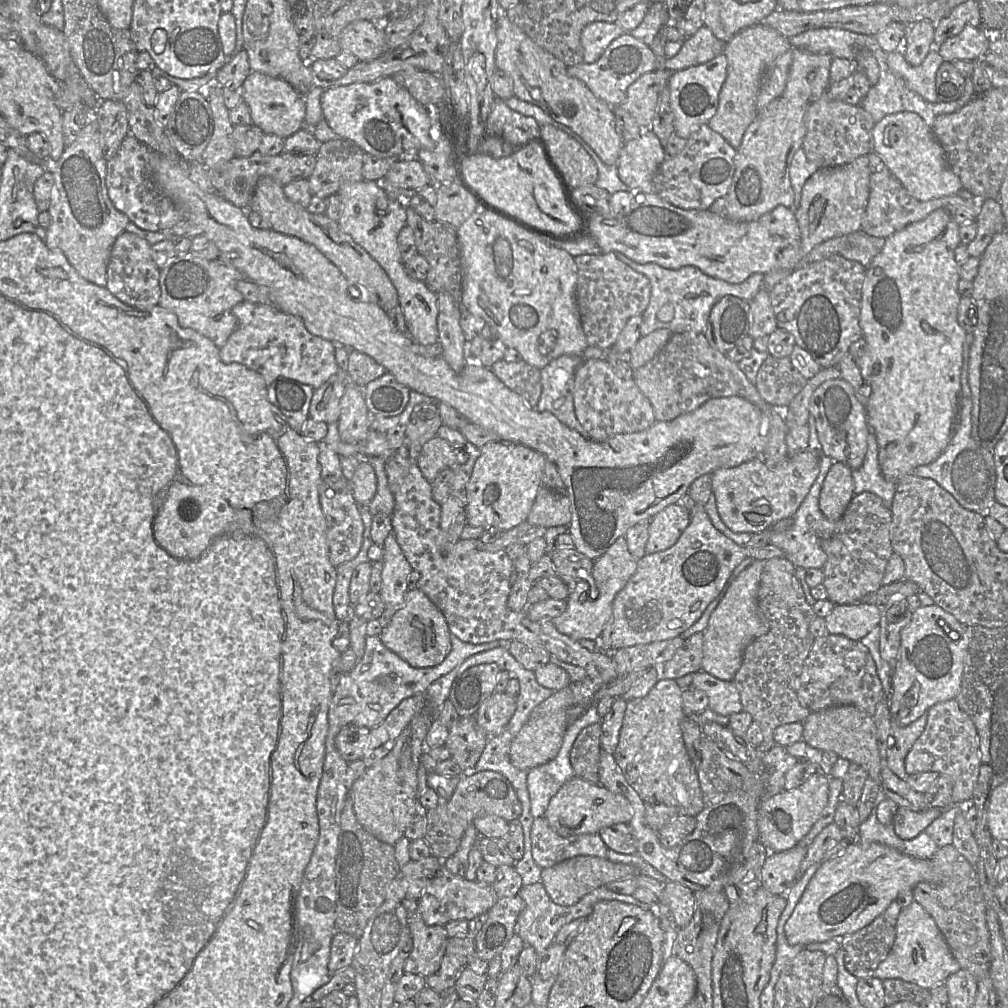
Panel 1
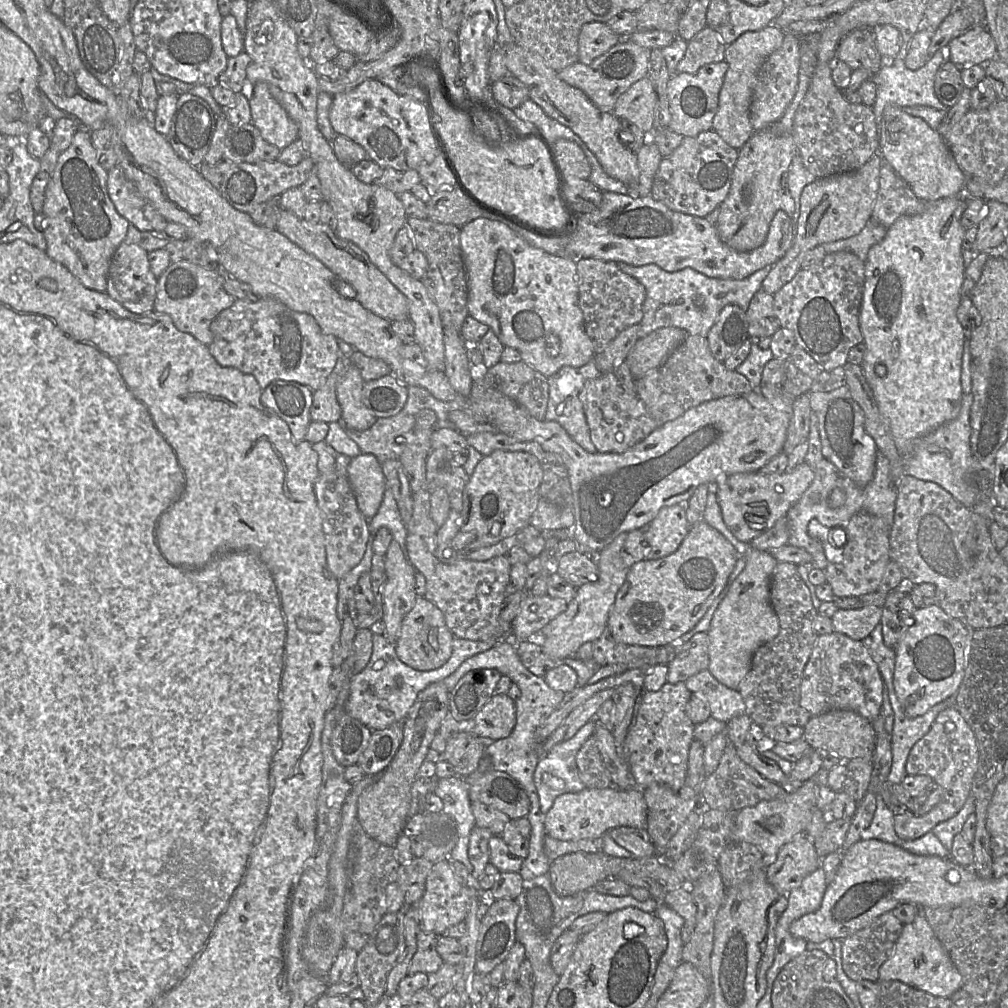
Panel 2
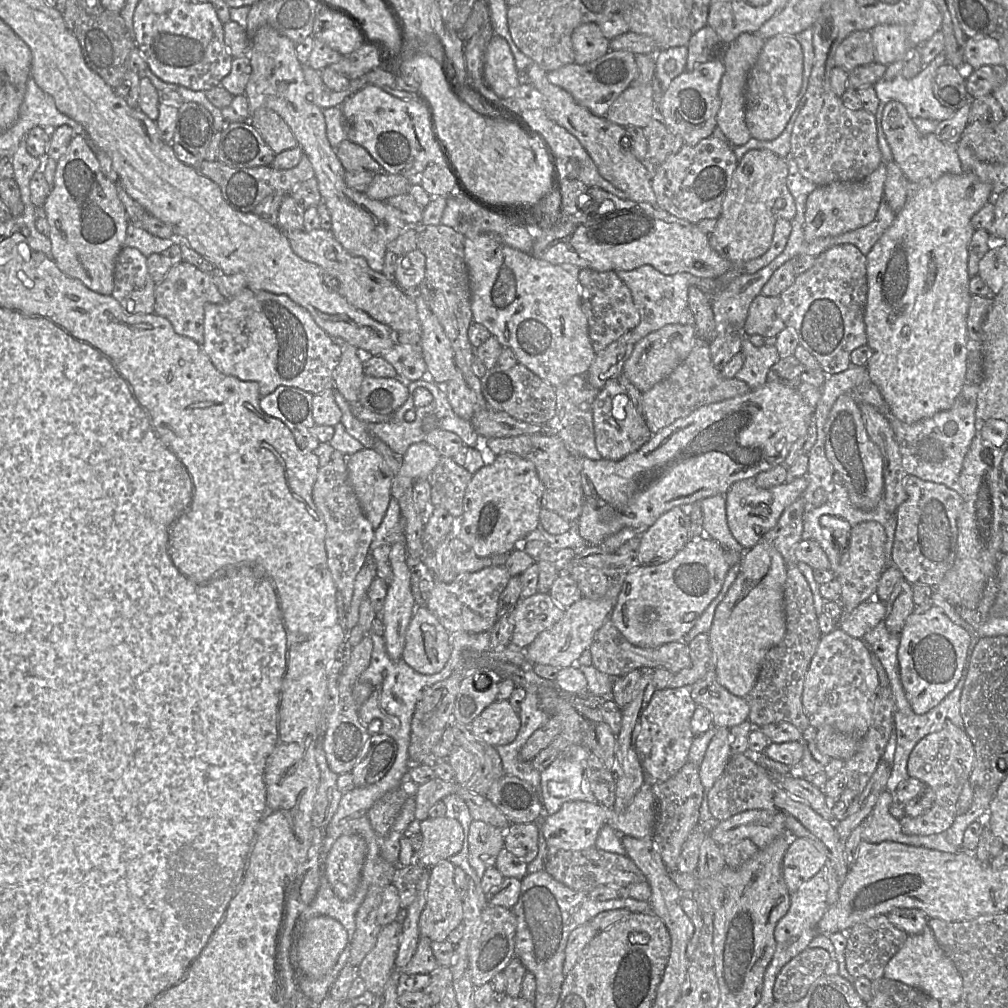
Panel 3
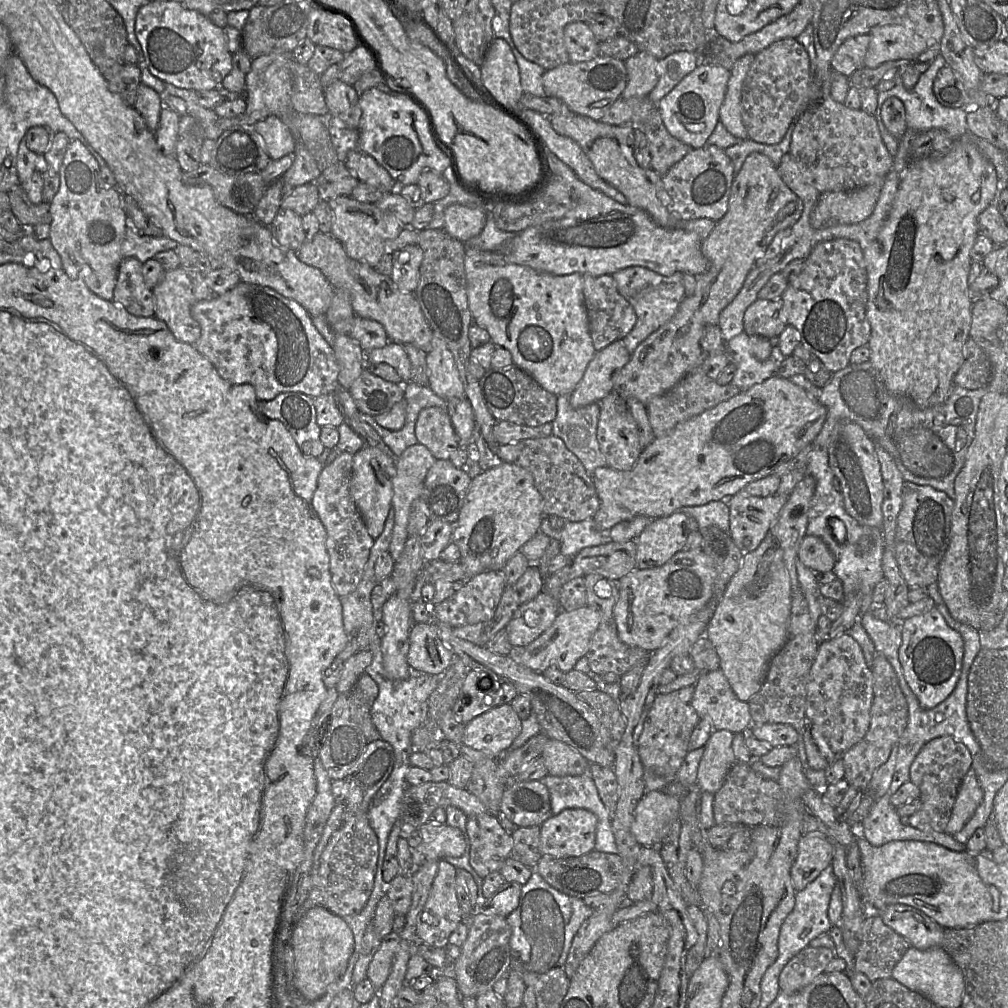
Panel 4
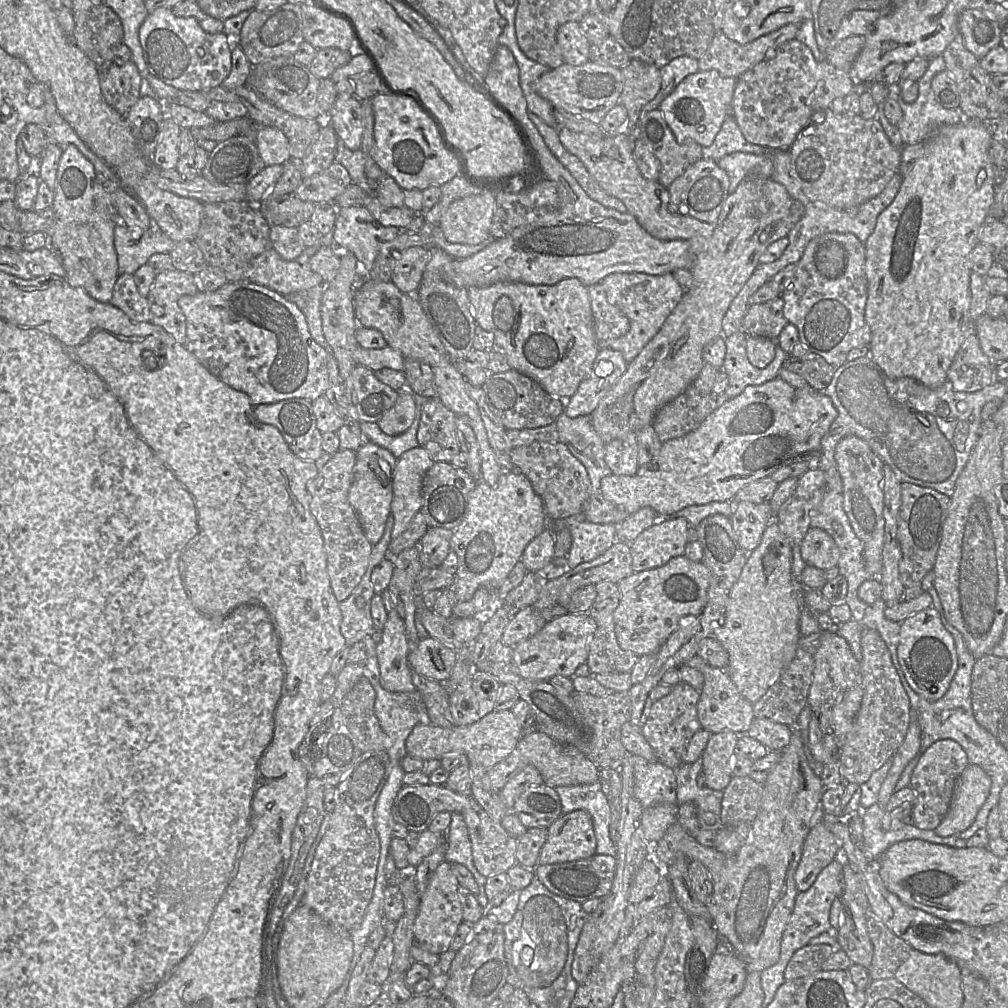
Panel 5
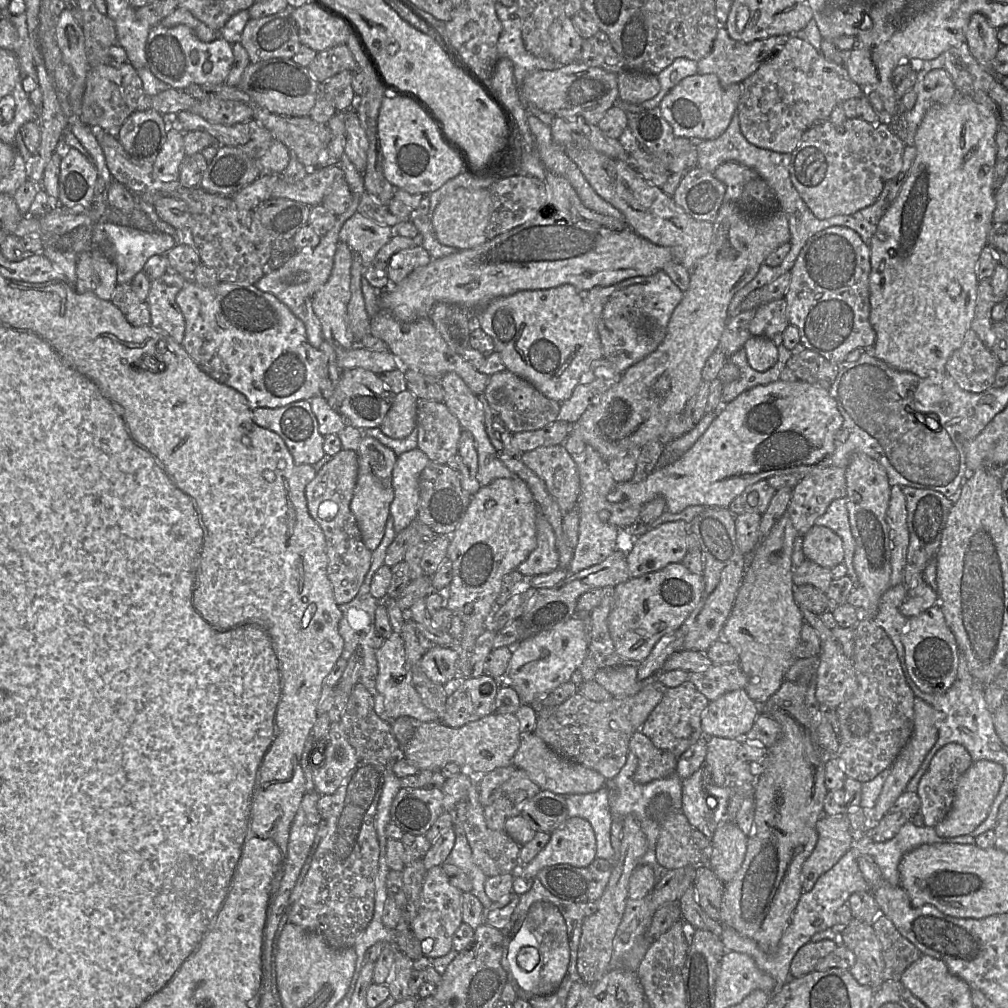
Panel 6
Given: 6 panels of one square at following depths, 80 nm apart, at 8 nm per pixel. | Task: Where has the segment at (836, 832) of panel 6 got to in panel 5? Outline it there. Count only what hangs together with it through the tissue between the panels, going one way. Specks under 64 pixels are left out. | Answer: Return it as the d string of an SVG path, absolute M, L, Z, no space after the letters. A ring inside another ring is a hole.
M817 819L803 844L802 855L794 874L797 890L808 890L818 874L836 858L840 858L841 847L826 824Z

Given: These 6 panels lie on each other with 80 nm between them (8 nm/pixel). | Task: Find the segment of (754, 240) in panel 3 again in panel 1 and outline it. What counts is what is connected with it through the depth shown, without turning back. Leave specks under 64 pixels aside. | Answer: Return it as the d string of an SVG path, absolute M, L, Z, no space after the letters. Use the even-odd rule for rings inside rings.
M793 47L793 59L783 93L757 112L747 127L734 157L734 174L723 215L732 220L750 222L770 212L778 205L791 207L794 192L789 169L795 152L802 148L806 134L805 114L809 105L827 91L830 66L834 57Z

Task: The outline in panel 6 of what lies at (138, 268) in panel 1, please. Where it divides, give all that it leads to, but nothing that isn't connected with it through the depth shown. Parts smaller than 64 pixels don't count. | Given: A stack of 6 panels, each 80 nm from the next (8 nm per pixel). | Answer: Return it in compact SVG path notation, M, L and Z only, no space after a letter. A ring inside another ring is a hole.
M130 283L117 284L110 301L121 310L131 325L150 325L149 305L136 296Z

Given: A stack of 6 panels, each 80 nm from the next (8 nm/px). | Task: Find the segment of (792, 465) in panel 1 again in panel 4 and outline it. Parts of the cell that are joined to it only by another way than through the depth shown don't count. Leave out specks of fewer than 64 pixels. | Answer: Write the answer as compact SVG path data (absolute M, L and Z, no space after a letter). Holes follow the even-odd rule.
M740 490L728 501L730 535L743 553L754 551L762 542L789 496L751 496Z

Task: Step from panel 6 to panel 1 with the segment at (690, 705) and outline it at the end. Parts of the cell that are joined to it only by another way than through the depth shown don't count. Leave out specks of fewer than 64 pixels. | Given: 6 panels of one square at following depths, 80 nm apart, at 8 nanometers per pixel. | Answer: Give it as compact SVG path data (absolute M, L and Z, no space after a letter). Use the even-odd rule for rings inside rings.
M662 677L645 696L628 700L613 755L626 780L644 803L675 806L681 815L697 816L706 802L681 729L682 721L689 716L682 693L676 680Z

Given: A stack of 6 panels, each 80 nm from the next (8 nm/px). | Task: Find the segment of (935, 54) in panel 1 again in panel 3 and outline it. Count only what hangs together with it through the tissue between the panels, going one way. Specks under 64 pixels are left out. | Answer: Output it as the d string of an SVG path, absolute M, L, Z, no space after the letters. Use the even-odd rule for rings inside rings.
M942 51L921 72L911 79L902 74L893 80L880 79L874 84L878 98L878 106L873 114L881 121L884 106L892 101L899 101L904 105L910 118L925 118L941 122L955 114L955 110L943 106L934 96L933 78L936 70L946 63L947 59Z

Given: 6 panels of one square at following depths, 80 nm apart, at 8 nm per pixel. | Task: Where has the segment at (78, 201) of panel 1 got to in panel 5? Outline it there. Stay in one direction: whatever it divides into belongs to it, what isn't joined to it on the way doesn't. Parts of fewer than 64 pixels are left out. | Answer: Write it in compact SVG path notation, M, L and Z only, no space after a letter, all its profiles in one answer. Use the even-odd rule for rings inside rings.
M69 144L63 148L52 205L57 222L49 236L49 245L59 255L66 279L72 287L83 288L96 300L109 303L119 276L114 245L117 215L111 194L97 182L93 164L75 145Z

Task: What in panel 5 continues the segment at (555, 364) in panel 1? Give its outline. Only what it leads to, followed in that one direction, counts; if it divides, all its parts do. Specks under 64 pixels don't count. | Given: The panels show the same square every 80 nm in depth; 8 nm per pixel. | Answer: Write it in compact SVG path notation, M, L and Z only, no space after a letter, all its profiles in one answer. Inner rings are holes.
M564 411L555 420L559 441L564 443L571 454L575 456L586 468L591 482L593 493L601 493L601 479L611 475L612 471L605 462L604 443L595 431L590 414L569 417Z

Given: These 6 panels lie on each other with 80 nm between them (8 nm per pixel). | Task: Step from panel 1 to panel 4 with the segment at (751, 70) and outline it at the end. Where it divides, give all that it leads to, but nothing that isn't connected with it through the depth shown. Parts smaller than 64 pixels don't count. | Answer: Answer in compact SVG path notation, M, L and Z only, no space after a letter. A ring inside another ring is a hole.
M746 54L734 63L730 71L725 98L719 111L720 122L729 133L741 140L748 138L741 116L742 87L755 56L755 54Z

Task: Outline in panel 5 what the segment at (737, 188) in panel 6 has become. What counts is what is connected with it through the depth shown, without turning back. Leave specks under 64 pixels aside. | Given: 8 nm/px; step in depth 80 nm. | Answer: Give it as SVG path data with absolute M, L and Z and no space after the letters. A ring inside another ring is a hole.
M735 152L725 155L717 163L729 176L729 194L737 189L740 182L748 174L771 178L774 170L773 162L769 156L746 152Z

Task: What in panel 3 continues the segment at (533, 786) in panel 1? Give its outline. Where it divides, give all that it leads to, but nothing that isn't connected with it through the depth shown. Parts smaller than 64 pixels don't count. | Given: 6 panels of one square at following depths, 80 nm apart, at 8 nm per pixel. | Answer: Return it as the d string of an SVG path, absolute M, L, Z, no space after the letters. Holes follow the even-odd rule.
M572 744L540 772L544 815L556 813L568 801L598 802L586 777L588 755L586 747Z

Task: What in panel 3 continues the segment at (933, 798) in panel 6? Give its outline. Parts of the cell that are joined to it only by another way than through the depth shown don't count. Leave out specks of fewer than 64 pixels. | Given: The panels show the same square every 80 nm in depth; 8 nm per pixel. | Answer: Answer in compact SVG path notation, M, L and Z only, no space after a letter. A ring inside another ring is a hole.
M951 722L946 723L940 731L921 739L909 757L908 774L932 788L935 801L925 814L917 817L906 815L901 818L902 831L909 835L932 835L949 829L958 816L957 803L964 785L969 782L975 762L976 751L971 738L965 729Z

